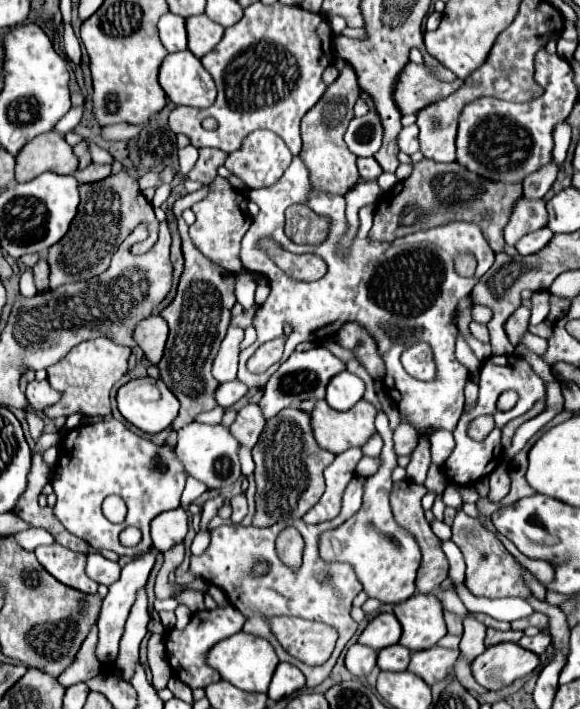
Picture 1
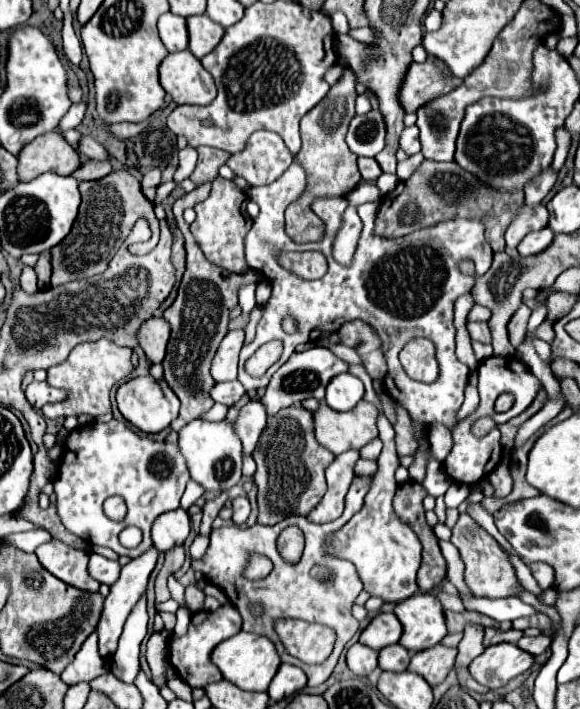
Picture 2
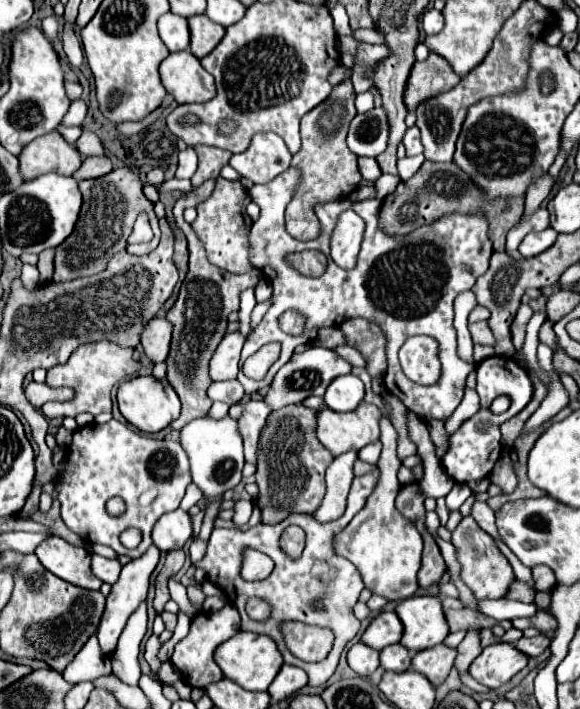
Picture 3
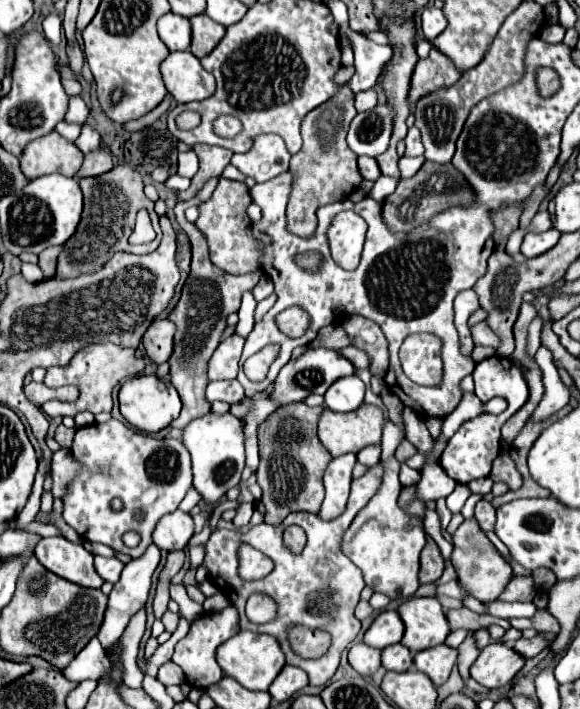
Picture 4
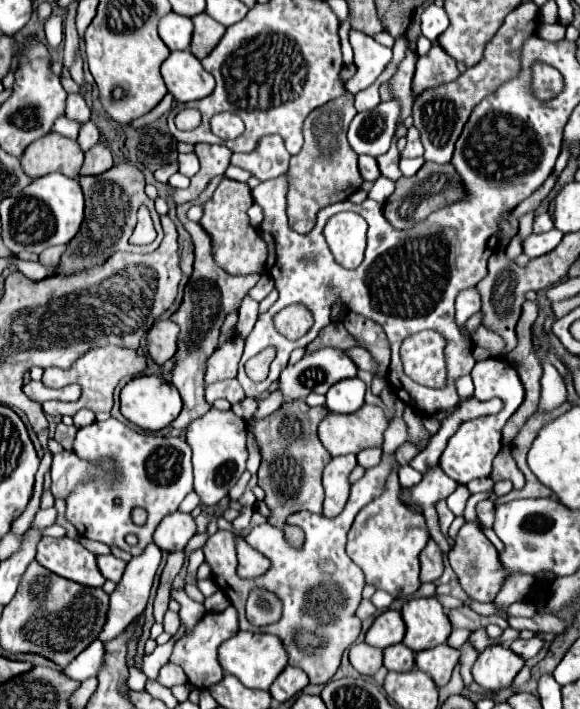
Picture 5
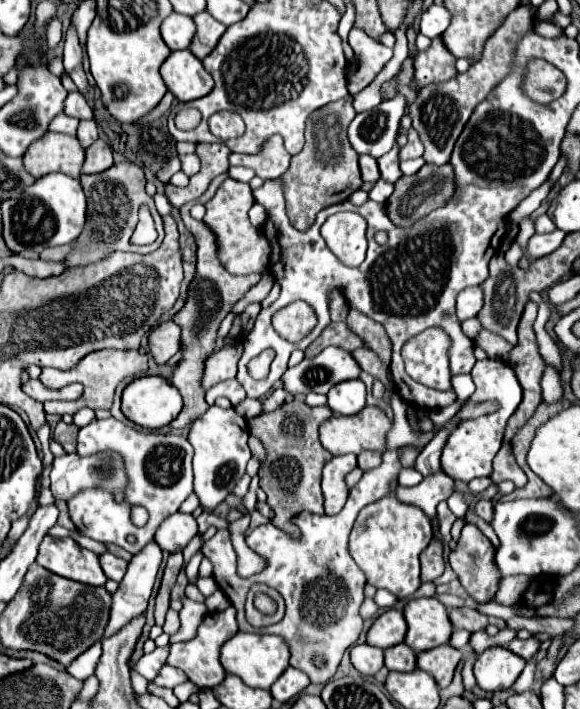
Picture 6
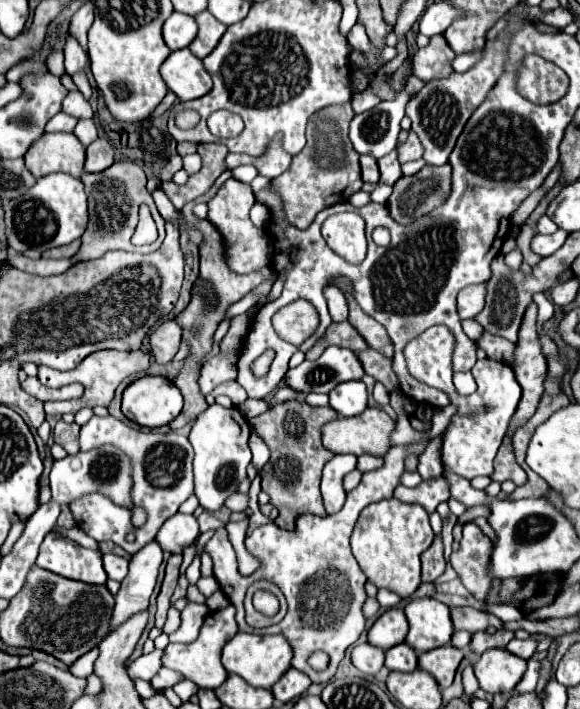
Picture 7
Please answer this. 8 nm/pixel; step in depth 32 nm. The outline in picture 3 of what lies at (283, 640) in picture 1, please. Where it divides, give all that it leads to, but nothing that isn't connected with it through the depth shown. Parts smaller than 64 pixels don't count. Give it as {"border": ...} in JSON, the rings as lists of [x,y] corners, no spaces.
{"border":[[[304,622],[282,624],[282,636],[288,650],[304,662],[320,662],[332,650],[332,630],[322,626],[308,626]]]}

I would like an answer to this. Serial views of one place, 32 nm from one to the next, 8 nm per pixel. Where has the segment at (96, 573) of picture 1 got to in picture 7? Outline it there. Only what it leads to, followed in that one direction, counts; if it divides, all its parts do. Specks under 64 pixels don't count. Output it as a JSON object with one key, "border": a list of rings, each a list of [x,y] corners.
{"border":[[[104,554],[102,564],[104,564],[108,579],[121,582],[128,573],[129,562],[126,558],[120,558],[114,554]]]}

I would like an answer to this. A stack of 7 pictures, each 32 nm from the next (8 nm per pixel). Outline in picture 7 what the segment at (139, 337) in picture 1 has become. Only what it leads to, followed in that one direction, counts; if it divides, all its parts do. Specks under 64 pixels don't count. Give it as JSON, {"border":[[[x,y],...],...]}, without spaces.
{"border":[[[174,320],[162,322],[150,334],[150,348],[158,364],[164,364],[164,356],[174,356],[178,352],[180,342],[180,326]]]}

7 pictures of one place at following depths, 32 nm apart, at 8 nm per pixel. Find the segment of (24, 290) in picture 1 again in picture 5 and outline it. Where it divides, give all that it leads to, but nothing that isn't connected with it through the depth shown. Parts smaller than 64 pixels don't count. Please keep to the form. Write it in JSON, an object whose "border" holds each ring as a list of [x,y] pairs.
{"border":[[[18,260],[16,262],[18,264],[18,270],[28,278],[28,280],[42,280],[42,278],[46,278],[46,268],[42,266],[42,264],[38,264],[38,262],[24,262],[24,260]]]}

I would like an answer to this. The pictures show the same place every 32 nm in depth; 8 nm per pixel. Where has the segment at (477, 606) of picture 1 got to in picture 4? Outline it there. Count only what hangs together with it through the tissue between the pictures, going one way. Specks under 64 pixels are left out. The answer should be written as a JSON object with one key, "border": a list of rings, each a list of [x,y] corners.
{"border":[[[494,600],[494,602],[486,602],[486,614],[492,614],[496,618],[530,618],[536,612],[536,606],[532,602],[524,604],[524,602],[502,602],[502,600]]]}

